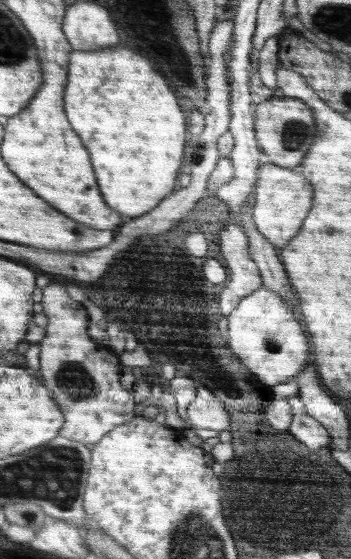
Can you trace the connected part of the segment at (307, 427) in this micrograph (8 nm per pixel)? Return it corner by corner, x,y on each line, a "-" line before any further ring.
296,395
286,398
286,400
292,406
293,417
287,431
312,451
318,451
324,447
330,448
330,433
317,419
306,415
302,399

